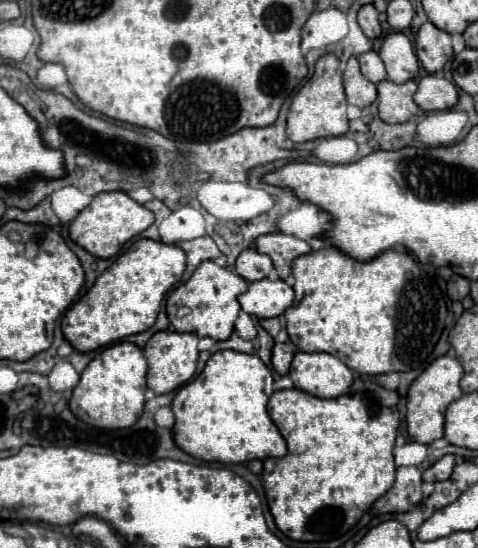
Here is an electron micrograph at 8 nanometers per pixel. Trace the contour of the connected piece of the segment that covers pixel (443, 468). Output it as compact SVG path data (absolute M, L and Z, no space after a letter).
M445 455L441 457L435 465L431 465L425 473L423 473L423 481L431 481L431 483L437 483L437 481L447 481L453 473L453 467L455 467L455 455Z

